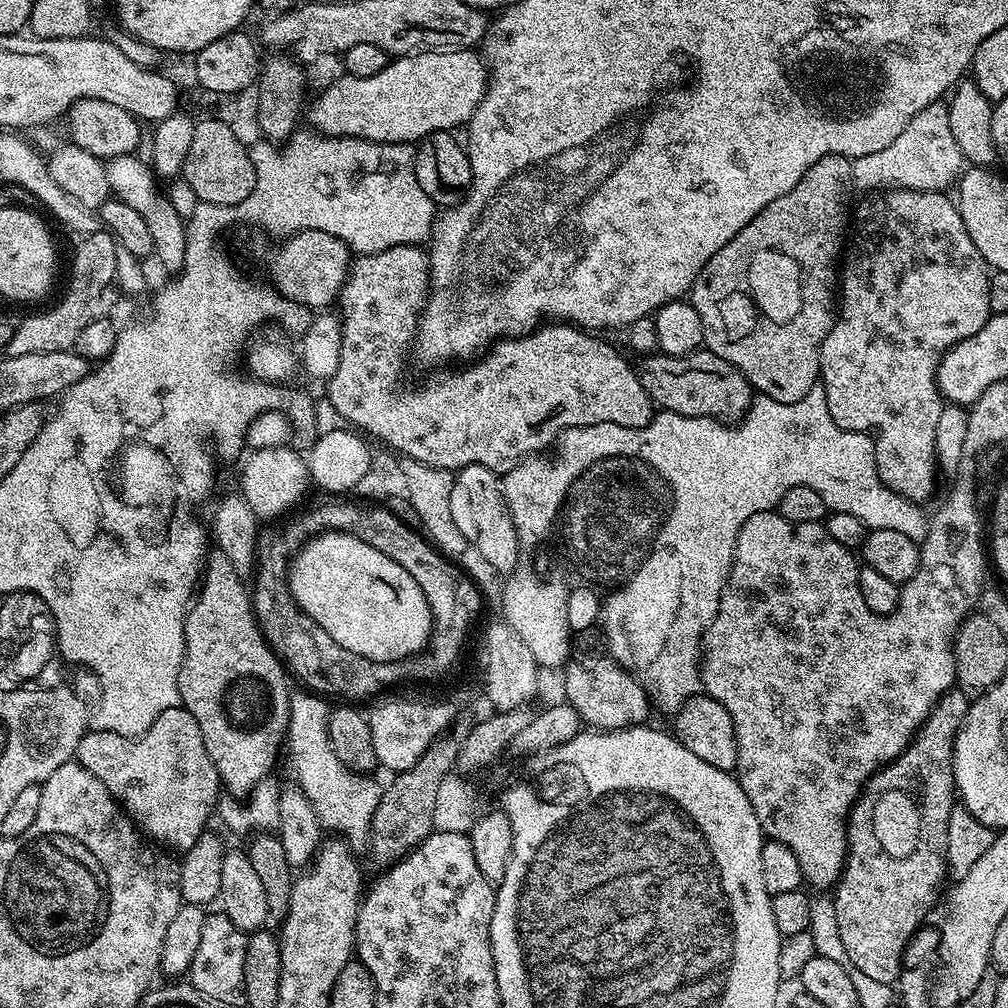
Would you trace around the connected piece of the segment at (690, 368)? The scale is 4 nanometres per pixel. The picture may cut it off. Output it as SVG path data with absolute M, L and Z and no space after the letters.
M697 350L689 356L648 354L638 364L638 375L646 394L657 409L677 412L683 416L743 417L754 399L754 389L747 376L718 354Z

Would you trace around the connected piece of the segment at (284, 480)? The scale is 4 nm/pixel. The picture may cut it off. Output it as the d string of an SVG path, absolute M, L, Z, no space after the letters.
M253 449L242 464L238 492L259 521L272 522L293 511L310 486L307 461L290 449Z

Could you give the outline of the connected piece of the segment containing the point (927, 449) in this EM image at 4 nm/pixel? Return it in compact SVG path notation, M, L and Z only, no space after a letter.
M889 187L887 190L873 191L867 197L869 200L864 200L861 204L859 201L854 212L854 227L850 232L850 243L842 260L842 275L838 280L838 315L835 317L830 334L826 334L820 347L819 383L826 394L826 406L830 410L830 418L842 430L867 432L871 436L874 458L882 482L887 488L903 496L905 500L913 502L925 502L924 500L930 499L932 491L936 488L938 465L934 434L938 431L938 418L942 418L942 410L946 406L946 401L940 394L940 387L936 384L936 371L940 360L955 344L978 334L978 330L986 326L988 317L993 315L988 285L990 269L985 264L982 254L978 254L978 246L970 242L970 234L966 234L966 222L962 222L959 207L953 201L951 204L946 196L943 191L919 192L918 189Z

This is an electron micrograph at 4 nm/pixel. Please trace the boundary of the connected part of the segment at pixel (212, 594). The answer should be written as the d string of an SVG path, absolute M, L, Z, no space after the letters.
M218 550L207 553L198 595L191 601L184 618L184 657L178 670L181 705L194 714L194 722L198 722L198 730L202 730L202 742L206 742L206 754L210 754L210 762L214 762L220 783L236 798L247 797L260 780L270 776L270 770L276 764L276 755L279 752L281 755L282 745L288 735L290 699L285 665L280 663L271 646L264 640L252 612L249 589L246 586L244 588L243 584L242 577L236 573L226 554Z

